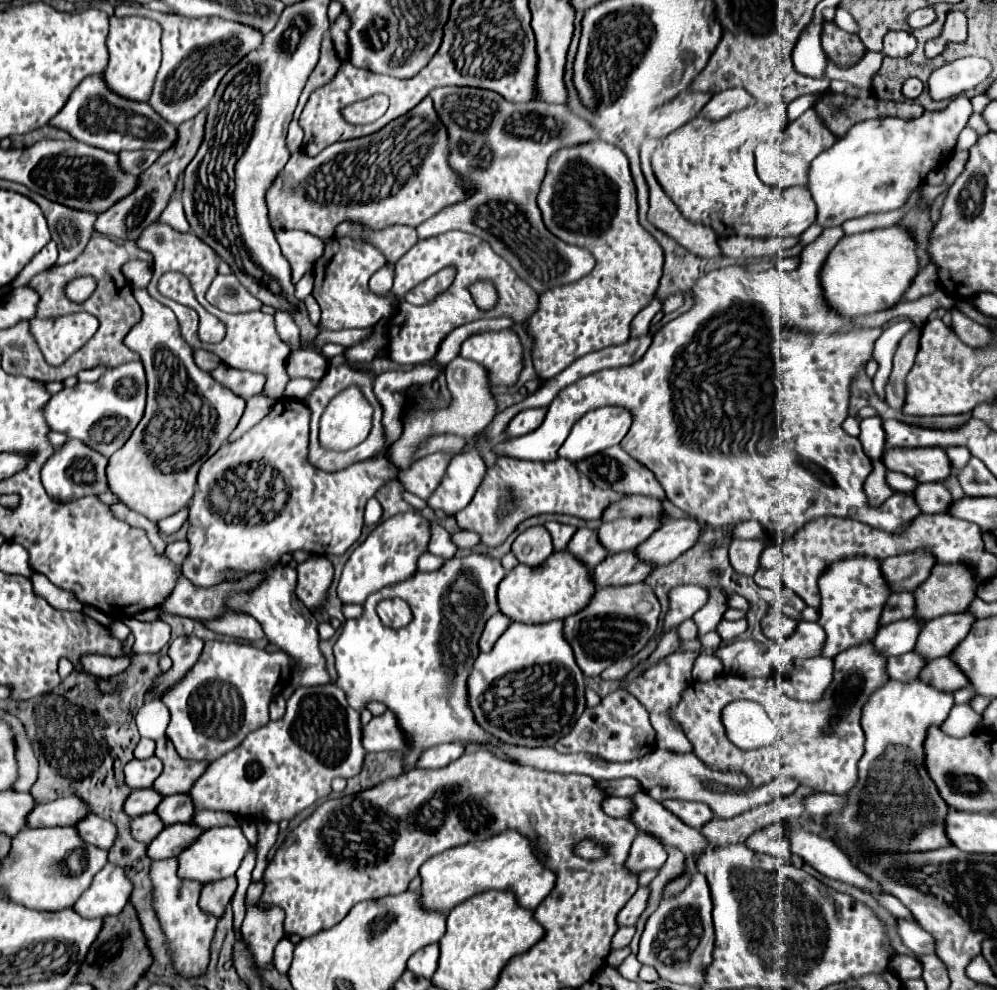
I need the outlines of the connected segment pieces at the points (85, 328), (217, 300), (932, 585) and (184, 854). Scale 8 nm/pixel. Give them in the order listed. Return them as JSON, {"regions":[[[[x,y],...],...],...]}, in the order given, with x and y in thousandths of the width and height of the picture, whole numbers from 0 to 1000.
{"regions":[[[[70,317],[64,321],[28,323],[30,335],[48,368],[60,370],[70,358],[86,347],[98,333],[98,323],[90,317]]],[[[235,277],[229,279],[217,279],[213,289],[207,295],[207,301],[211,307],[225,315],[253,315],[261,313],[263,305],[255,301],[247,291],[243,291],[241,283]]],[[[938,570],[933,578],[931,586],[927,586],[917,596],[917,608],[919,608],[919,624],[923,628],[931,628],[935,624],[947,622],[947,620],[959,620],[967,618],[971,610],[979,602],[979,582],[969,570]]],[[[221,834],[221,836],[211,836],[205,838],[203,844],[199,844],[187,859],[181,861],[179,865],[179,885],[183,889],[197,889],[201,893],[209,893],[215,889],[223,889],[229,885],[235,885],[239,879],[245,863],[249,861],[251,853],[245,846],[243,838],[239,834]]]]}

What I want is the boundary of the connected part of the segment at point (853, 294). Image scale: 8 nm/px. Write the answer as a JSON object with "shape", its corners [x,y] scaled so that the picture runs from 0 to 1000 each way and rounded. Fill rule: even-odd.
{"shape":[[[897,226],[891,230],[845,238],[830,257],[822,283],[826,301],[837,313],[845,319],[865,319],[899,309],[907,301],[921,273],[917,236],[911,230]]]}

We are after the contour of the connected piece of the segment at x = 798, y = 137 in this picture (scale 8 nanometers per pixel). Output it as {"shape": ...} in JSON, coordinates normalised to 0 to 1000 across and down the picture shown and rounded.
{"shape":[[[808,111],[800,121],[790,125],[790,135],[786,137],[784,143],[784,160],[782,164],[776,168],[758,168],[758,174],[762,178],[762,182],[766,186],[774,186],[780,190],[790,190],[790,188],[798,188],[798,186],[808,186],[808,174],[812,164],[826,154],[828,149],[832,149],[839,143],[837,137],[832,137],[832,133],[828,133],[828,129],[824,127],[824,123],[818,119],[816,111]]]}

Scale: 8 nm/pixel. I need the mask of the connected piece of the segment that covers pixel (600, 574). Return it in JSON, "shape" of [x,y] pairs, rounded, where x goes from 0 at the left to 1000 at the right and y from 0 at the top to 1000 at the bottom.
{"shape":[[[636,558],[610,560],[604,570],[594,576],[594,588],[604,592],[626,592],[644,588],[654,574],[648,568],[642,568]]]}

